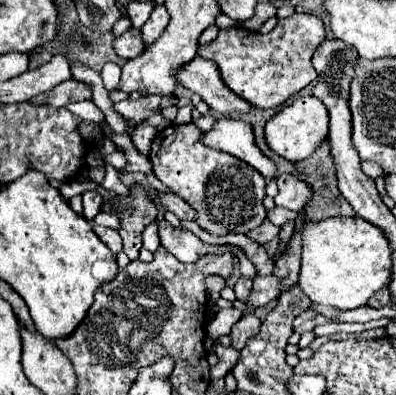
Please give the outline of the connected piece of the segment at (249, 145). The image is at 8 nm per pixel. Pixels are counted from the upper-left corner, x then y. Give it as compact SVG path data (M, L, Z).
M220 118L212 126L212 130L202 132L202 142L214 150L228 152L228 154L244 160L246 164L254 166L266 180L270 180L276 170L274 162L270 158L266 158L254 144L254 132L248 122Z

